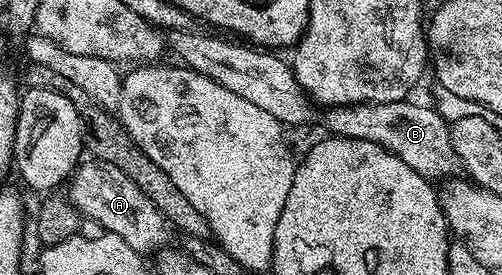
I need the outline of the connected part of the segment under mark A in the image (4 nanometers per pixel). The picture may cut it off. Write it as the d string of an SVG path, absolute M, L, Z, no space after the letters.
M87 157L78 164L76 170L71 172L70 183L69 202L72 207L78 209L84 220L92 219L104 232L121 236L134 251L140 253L148 253L147 251L153 250L162 241L163 231L159 226L164 226L165 220L160 215L157 205L153 205L153 201L149 201L149 197L145 197L145 193L141 193L141 189L137 189L137 185L133 185L133 181L129 181L129 177L125 177L125 173L121 173L121 169L113 169L113 165Z

